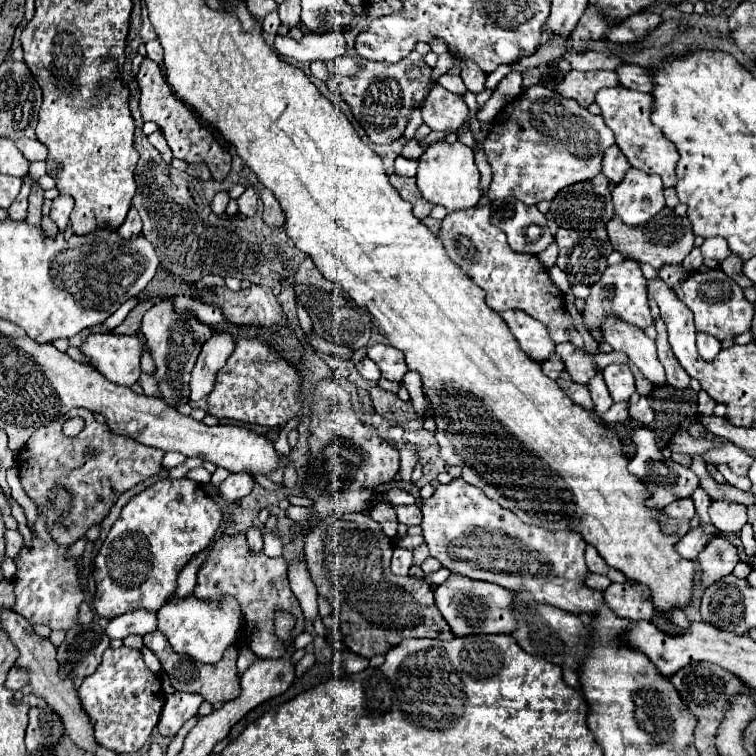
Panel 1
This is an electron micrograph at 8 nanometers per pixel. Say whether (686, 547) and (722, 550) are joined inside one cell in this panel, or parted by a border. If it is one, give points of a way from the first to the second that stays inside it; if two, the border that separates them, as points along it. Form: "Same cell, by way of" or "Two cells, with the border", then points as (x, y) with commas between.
Two cells, with the border (697, 562), (698, 555), (710, 544), (710, 541), (714, 539), (716, 535), (719, 534)

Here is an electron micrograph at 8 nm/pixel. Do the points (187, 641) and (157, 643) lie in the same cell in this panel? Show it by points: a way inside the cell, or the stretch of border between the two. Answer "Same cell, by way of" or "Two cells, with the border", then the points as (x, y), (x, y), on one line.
Two cells, with the border (158, 629), (165, 635), (167, 642), (169, 642), (175, 652), (186, 654), (197, 660), (197, 662), (201, 662)

